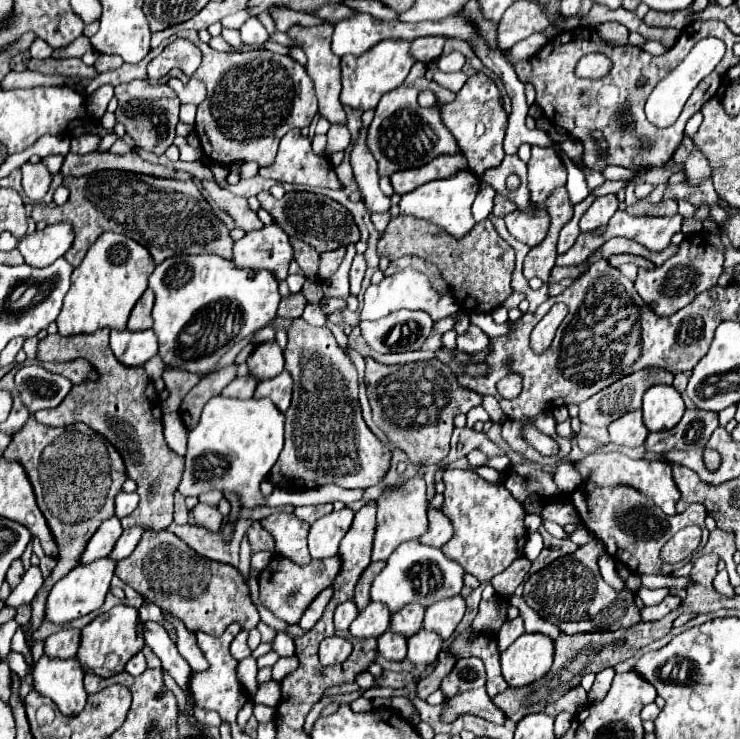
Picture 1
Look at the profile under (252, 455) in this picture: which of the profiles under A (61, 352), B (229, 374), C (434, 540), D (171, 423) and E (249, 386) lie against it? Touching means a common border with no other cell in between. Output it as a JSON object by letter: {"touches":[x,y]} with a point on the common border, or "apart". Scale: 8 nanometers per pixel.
{"A":{"touches":[181,472]},"B":{"touches":[201,411]},"C":"apart","D":{"touches":[187,444]},"E":{"touches":[235,397]}}

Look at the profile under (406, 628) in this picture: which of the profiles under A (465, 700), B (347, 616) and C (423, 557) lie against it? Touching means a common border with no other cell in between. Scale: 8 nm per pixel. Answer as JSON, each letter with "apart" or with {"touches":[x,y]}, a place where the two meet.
{"A":"apart","B":"apart","C":{"touches":[407,604]}}

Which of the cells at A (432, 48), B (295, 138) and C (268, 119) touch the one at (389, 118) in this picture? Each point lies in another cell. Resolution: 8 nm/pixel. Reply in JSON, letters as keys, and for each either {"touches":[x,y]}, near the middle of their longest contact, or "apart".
{"A":{"touches":[421,61]},"B":"apart","C":"apart"}

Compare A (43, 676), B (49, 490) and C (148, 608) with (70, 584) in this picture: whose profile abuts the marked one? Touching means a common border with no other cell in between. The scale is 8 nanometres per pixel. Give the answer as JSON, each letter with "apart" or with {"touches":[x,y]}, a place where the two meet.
{"A":"apart","B":{"touches":[51,590]},"C":"apart"}

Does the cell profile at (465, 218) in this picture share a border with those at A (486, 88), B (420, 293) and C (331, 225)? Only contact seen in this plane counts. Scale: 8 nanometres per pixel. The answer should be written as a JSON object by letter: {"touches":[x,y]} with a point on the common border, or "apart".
{"A":{"touches":[474,172]},"B":"apart","C":"apart"}

